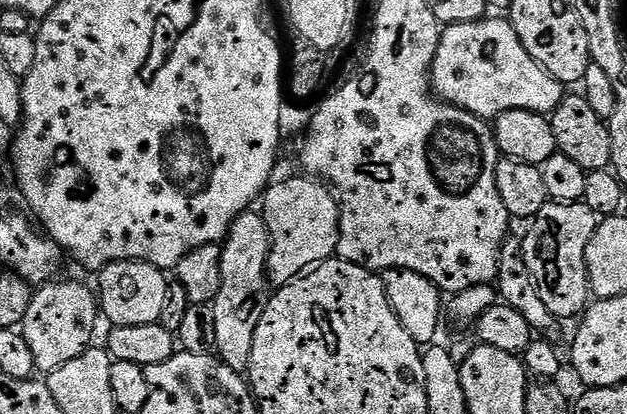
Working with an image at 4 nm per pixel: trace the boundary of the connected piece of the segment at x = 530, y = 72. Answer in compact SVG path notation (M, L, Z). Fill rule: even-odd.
M486 17L474 23L450 23L441 32L431 72L431 86L438 99L486 121L508 111L533 111L552 116L565 99L566 88L523 49L519 33L508 18Z

